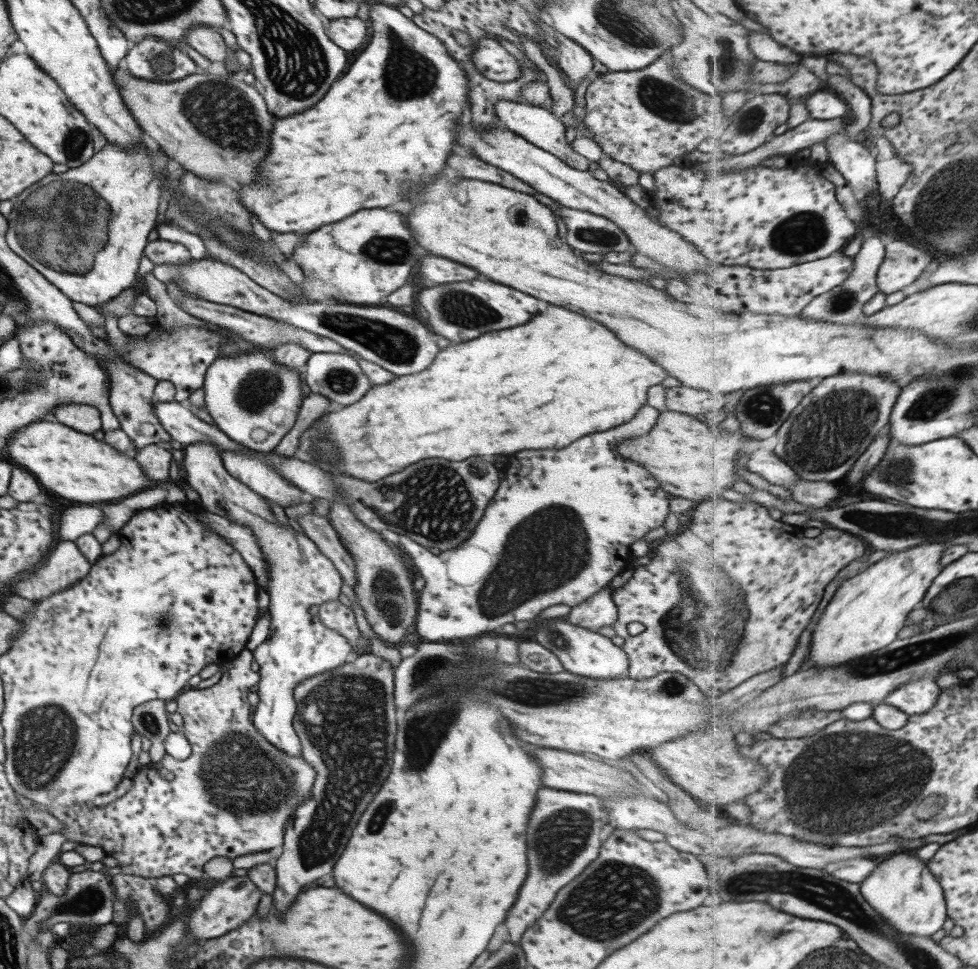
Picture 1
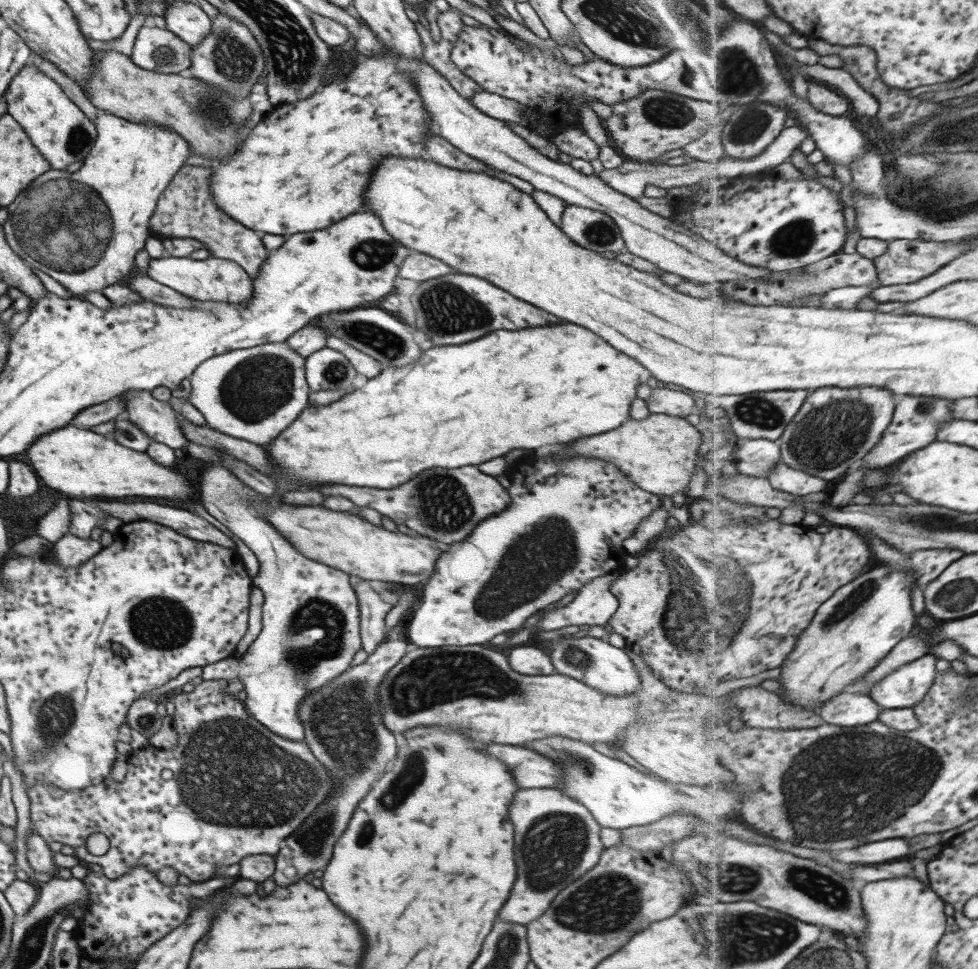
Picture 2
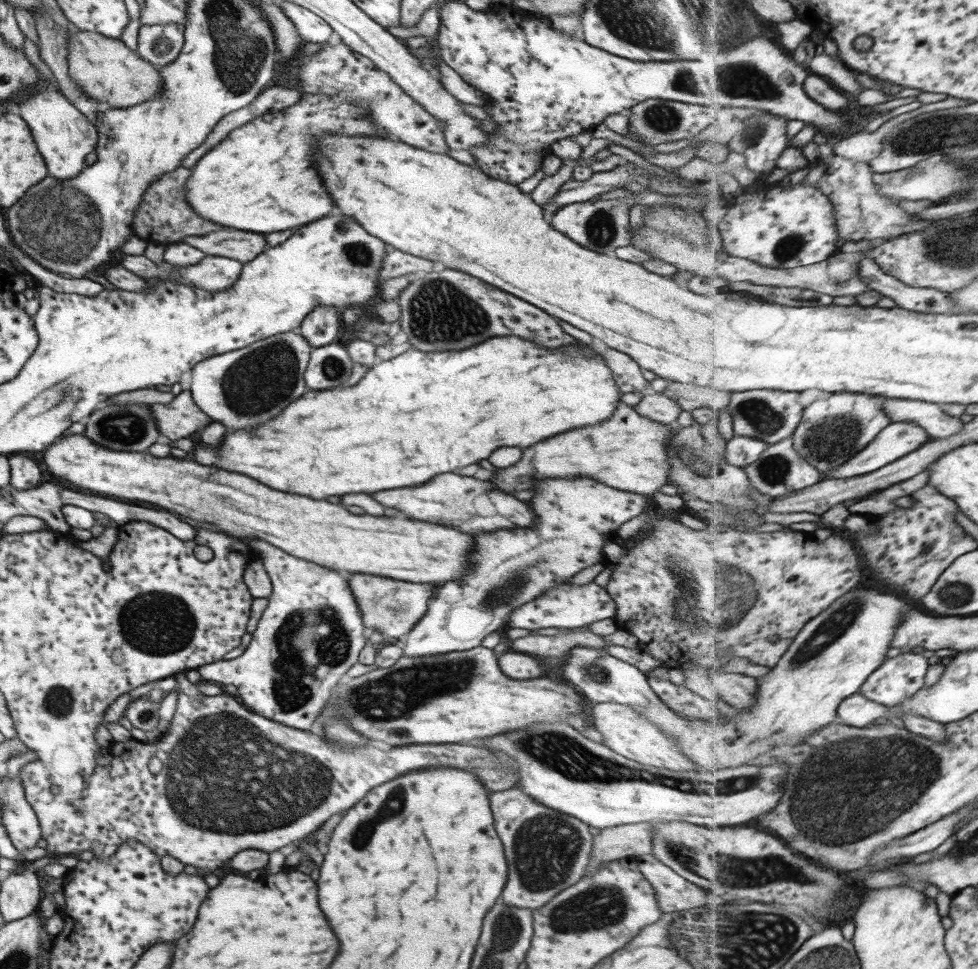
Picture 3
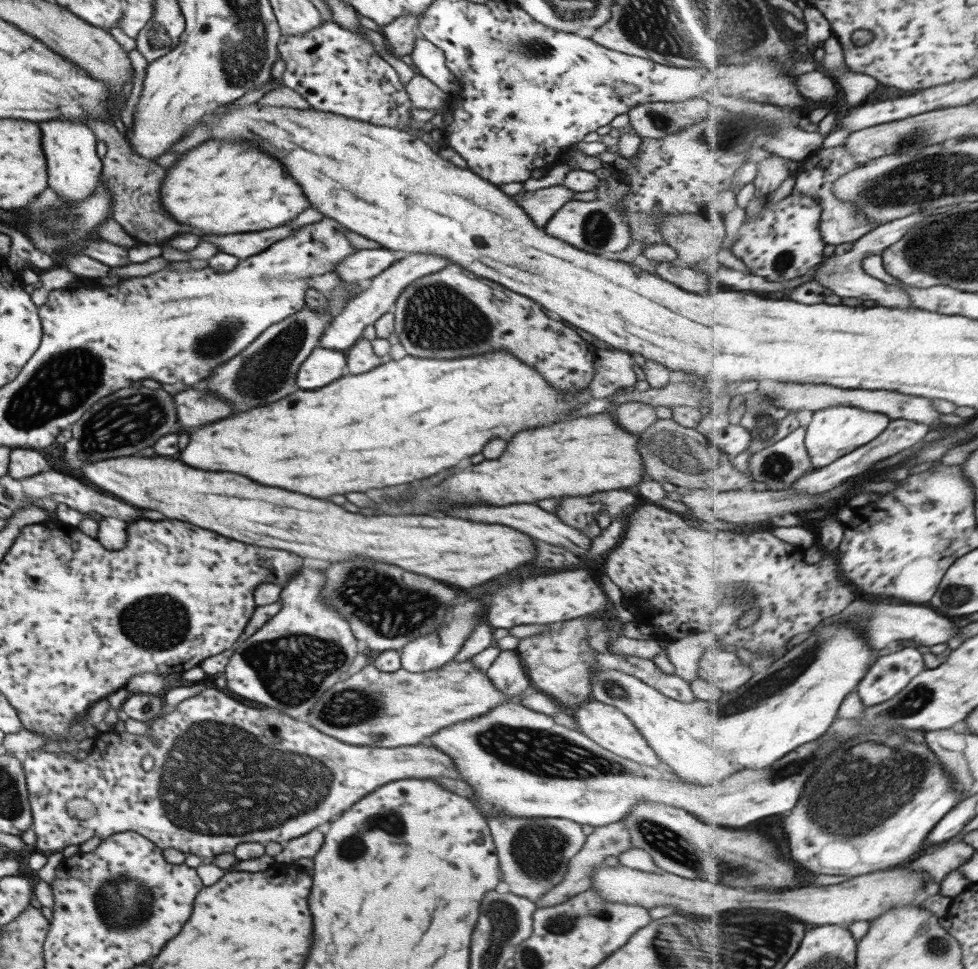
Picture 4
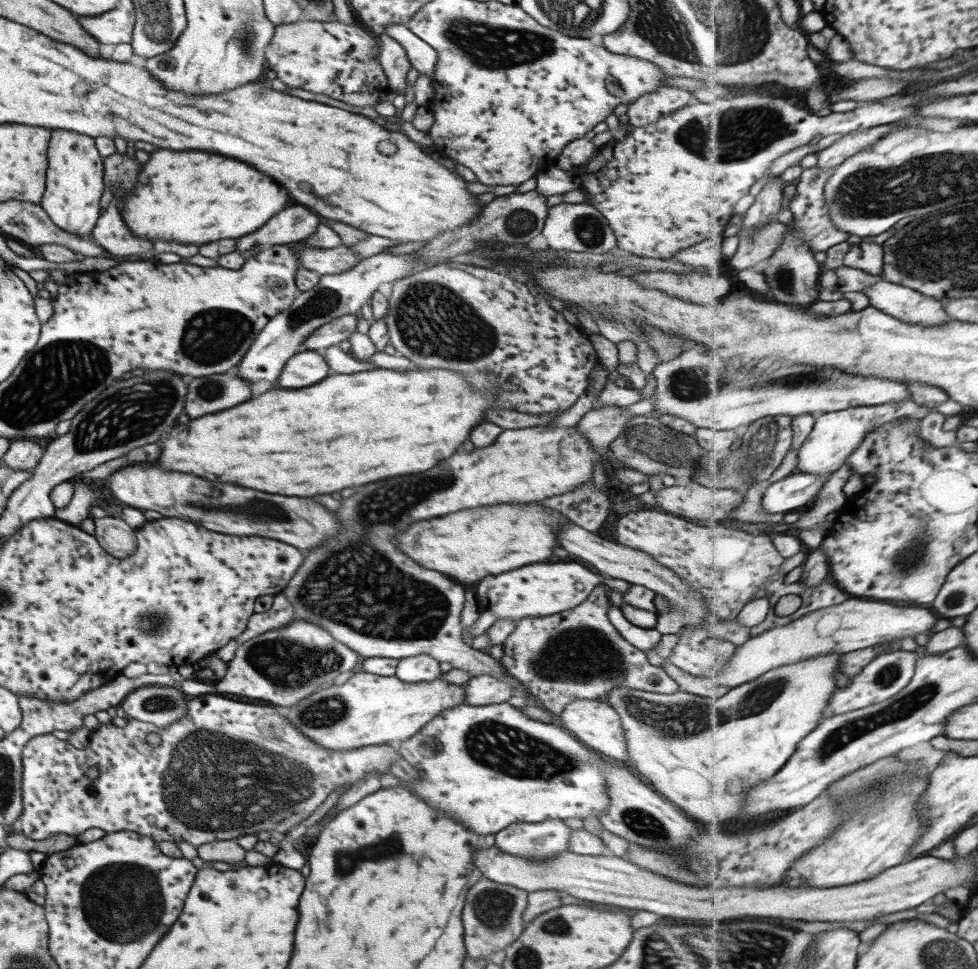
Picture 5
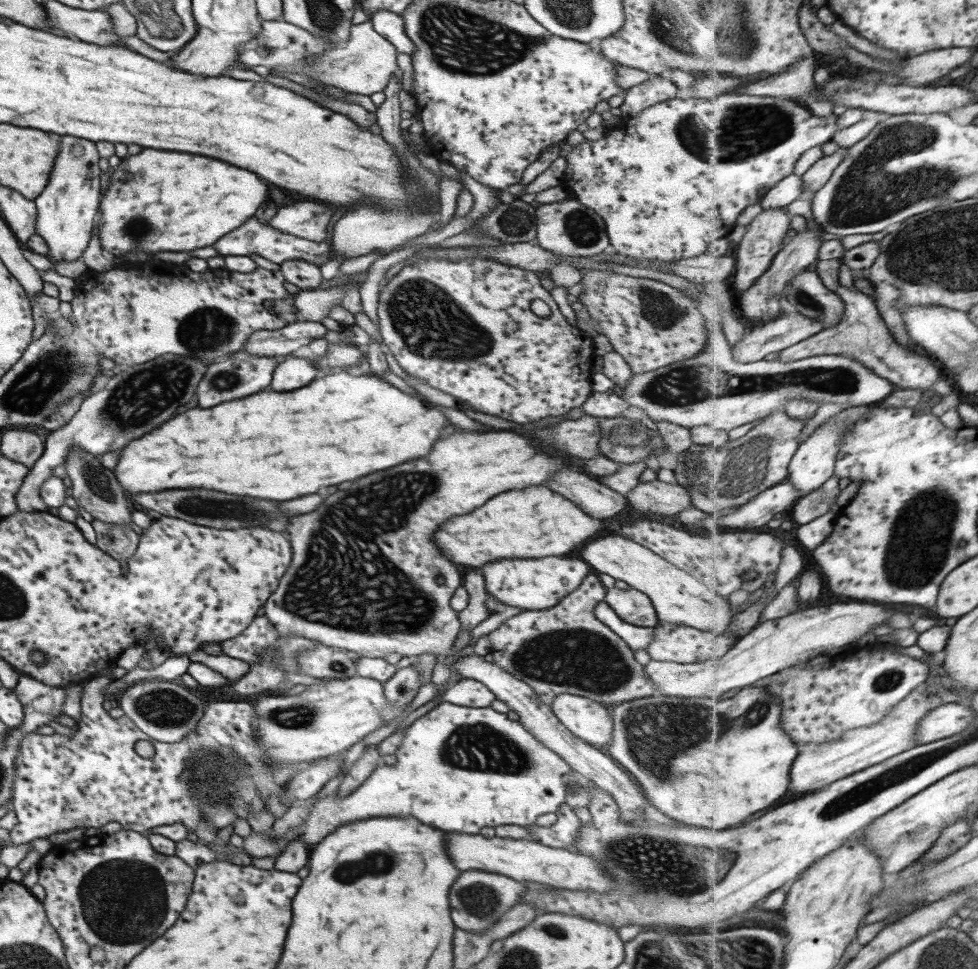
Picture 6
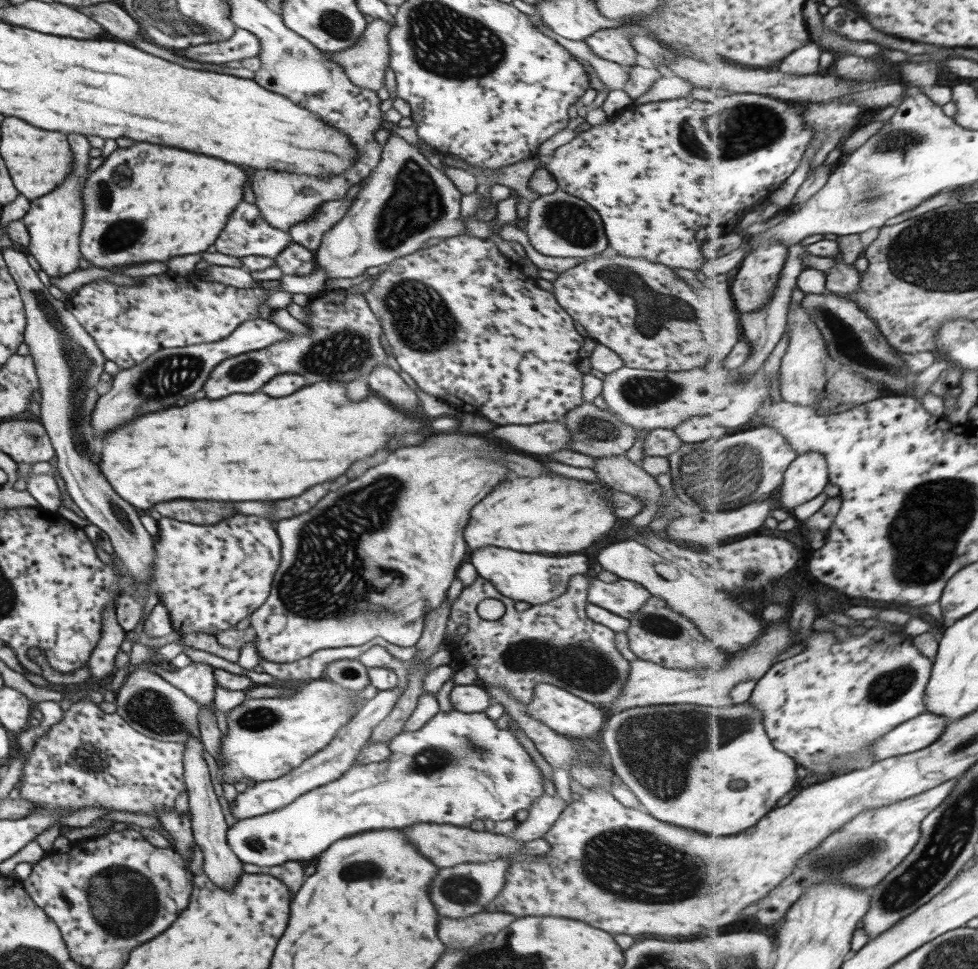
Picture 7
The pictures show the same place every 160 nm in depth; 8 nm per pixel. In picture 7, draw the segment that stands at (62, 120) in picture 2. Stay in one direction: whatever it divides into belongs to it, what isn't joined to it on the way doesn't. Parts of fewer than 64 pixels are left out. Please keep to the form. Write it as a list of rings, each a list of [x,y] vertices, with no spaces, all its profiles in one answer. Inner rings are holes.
[[[67,134],[67,142],[69,150],[73,152],[72,173],[51,192],[30,201],[29,209],[20,218],[29,235],[29,244],[23,250],[36,258],[40,270],[47,274],[49,279],[63,278],[65,274],[73,273],[81,257],[79,231],[83,214],[82,190],[91,173],[87,168],[90,145],[81,134]]]

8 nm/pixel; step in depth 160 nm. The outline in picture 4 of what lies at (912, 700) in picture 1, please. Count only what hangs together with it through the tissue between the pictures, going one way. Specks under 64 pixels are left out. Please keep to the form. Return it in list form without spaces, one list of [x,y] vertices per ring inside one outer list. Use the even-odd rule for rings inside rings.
[[[916,647],[878,657],[856,688],[866,707],[891,700],[908,688],[912,680],[927,666],[923,654]]]

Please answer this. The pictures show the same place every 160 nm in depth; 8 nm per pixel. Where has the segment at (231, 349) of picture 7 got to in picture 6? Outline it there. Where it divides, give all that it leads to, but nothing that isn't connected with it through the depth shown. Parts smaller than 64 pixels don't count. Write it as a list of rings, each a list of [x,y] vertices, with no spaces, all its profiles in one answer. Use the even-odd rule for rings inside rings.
[[[319,322],[282,324],[277,330],[256,330],[244,342],[242,350],[259,357],[288,356],[300,346],[307,346],[316,338],[322,339],[327,328]],[[162,354],[154,360],[125,368],[125,371],[112,374],[105,388],[87,396],[79,410],[59,429],[51,431],[44,441],[41,456],[28,469],[17,492],[17,509],[20,512],[33,513],[45,511],[45,504],[39,497],[39,487],[44,479],[53,477],[51,470],[66,463],[66,454],[72,446],[91,456],[101,456],[111,450],[121,450],[135,438],[141,438],[149,430],[161,426],[165,420],[177,412],[179,406],[187,404],[195,392],[195,387],[207,366],[199,358],[187,358],[173,354]]]

